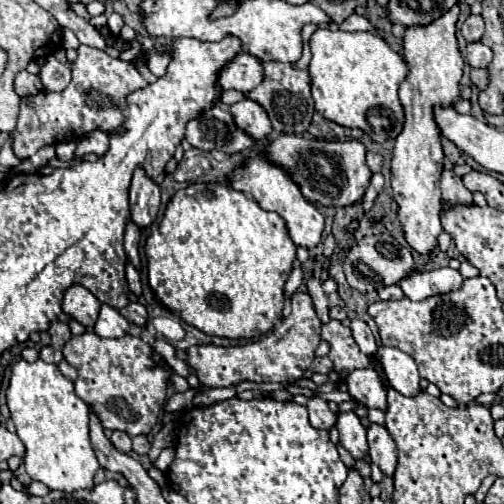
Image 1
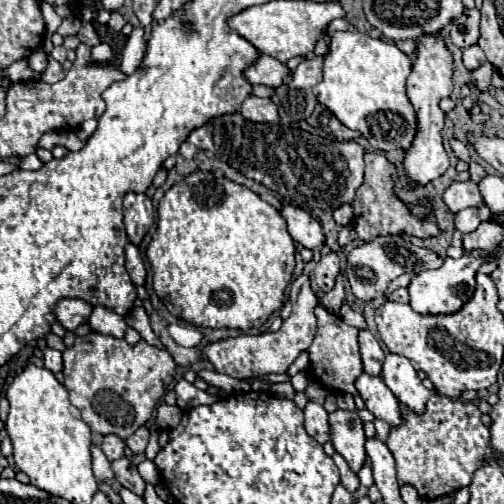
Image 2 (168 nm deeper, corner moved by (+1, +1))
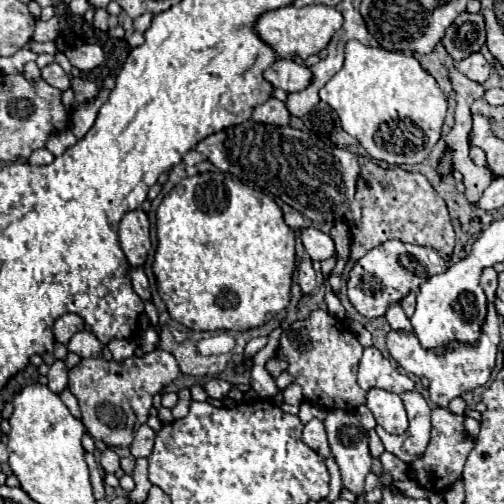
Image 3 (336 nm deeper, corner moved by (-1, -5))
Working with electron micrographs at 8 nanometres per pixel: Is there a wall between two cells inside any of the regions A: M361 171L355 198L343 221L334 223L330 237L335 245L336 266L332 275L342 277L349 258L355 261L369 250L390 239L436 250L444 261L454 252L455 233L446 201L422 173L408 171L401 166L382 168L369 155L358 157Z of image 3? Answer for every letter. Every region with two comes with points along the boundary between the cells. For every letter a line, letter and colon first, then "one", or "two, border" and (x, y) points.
A: two, border (344, 220), (350, 235), (348, 252), (350, 257)

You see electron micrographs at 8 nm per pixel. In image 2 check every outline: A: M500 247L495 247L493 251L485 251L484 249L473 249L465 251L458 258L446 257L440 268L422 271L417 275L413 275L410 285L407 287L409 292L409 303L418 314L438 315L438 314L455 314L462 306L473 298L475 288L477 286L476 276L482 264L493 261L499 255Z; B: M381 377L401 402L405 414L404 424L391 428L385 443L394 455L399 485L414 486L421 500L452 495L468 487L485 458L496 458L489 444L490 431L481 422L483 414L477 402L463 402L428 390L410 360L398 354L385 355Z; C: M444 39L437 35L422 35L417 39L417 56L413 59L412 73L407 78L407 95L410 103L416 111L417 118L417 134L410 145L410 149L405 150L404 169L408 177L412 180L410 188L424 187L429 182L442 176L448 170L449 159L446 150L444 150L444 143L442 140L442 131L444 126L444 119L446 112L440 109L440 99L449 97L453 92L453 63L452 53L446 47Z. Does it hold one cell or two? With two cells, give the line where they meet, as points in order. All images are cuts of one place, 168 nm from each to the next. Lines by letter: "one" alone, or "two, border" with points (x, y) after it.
A: one
B: two, border (434, 392), (427, 399), (425, 409), (421, 413), (416, 413), (405, 405), (401, 405)
C: one

